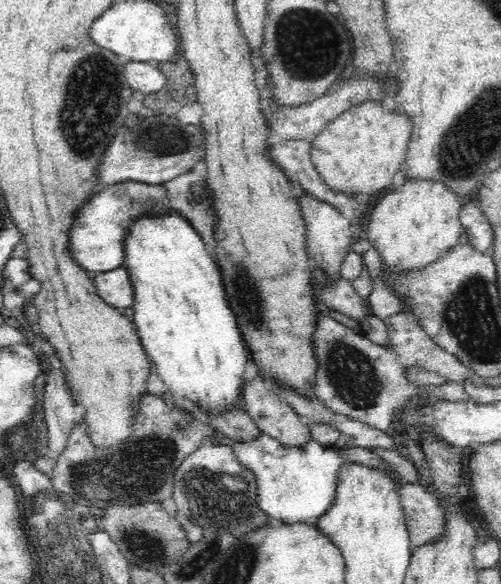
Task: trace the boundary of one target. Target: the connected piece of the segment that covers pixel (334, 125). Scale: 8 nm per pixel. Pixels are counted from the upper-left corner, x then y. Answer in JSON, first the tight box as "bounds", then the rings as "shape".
{"bounds":[311,100,414,193],"shape":[[[364,100],[344,113],[331,118],[320,132],[311,139],[312,161],[316,163],[324,179],[336,189],[348,191],[366,191],[366,193],[383,193],[392,184],[392,177],[404,165],[412,139],[414,119],[403,108],[384,108],[382,100]]]}

